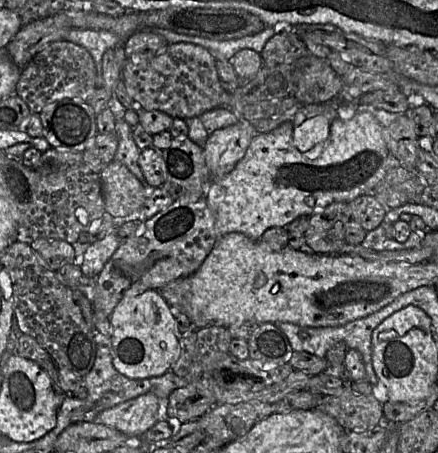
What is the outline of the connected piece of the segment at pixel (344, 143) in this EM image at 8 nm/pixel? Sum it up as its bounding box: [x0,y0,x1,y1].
[205,110,401,241]

